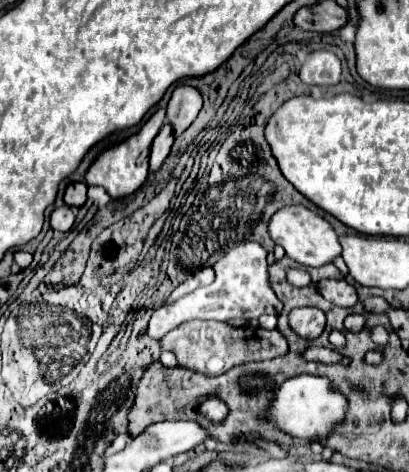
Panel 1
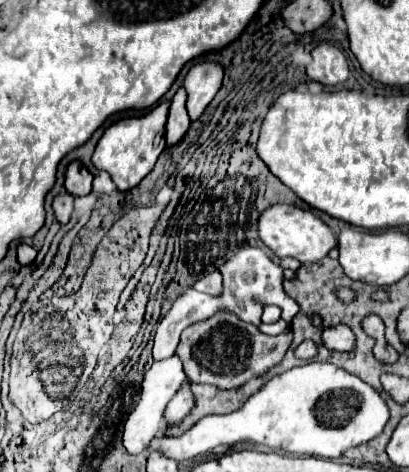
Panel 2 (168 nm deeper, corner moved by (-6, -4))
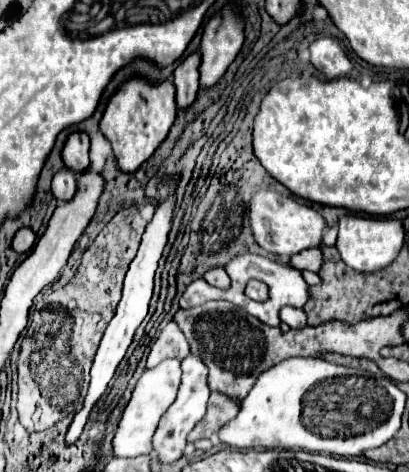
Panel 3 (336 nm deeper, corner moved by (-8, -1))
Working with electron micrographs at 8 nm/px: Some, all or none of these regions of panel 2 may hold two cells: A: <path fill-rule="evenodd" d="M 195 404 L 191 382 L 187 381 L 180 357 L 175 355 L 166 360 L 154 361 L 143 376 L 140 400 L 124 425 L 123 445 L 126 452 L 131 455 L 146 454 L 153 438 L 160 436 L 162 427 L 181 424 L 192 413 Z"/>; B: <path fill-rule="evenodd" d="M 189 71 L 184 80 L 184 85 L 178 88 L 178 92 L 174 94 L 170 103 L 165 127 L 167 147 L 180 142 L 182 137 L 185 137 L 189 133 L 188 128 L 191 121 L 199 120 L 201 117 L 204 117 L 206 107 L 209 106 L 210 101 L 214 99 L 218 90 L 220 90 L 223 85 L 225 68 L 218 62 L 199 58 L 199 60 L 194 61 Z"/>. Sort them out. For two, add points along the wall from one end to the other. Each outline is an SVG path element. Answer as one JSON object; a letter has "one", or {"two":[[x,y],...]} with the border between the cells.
{"A":{"two":[[187,381],[166,404],[162,413],[162,426]]},"B":{"two":[[184,85],[186,93],[185,107],[190,121]]}}

